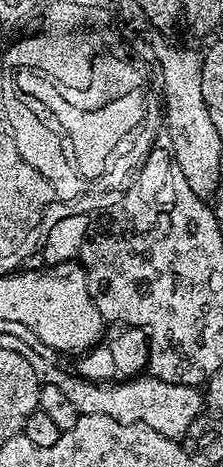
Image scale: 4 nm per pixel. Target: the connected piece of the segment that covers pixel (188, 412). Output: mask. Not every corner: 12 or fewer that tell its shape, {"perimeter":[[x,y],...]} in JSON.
{"perimeter":[[45,370],[78,415],[184,439],[203,414],[195,386],[116,384]]}

